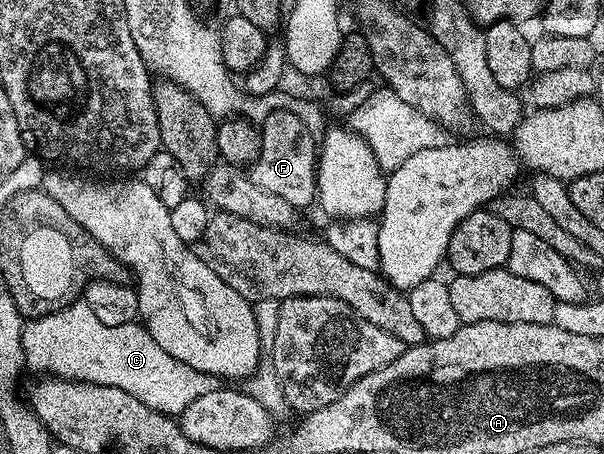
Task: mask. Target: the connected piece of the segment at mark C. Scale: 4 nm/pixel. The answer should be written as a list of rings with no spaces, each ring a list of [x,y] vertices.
[[[86,302],[70,304],[60,312],[31,318],[23,326],[23,358],[35,374],[46,374],[60,380],[83,380],[87,384],[117,386],[125,394],[133,394],[137,402],[145,402],[165,416],[178,418],[198,398],[200,373],[177,362],[147,333],[142,323],[105,326],[97,322],[97,314]]]

